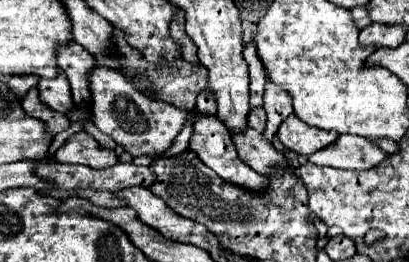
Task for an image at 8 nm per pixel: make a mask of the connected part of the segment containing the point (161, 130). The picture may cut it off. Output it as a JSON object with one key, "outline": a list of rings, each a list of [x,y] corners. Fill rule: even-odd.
{"outline":[[[94,68],[90,76],[90,88],[92,88],[92,122],[98,130],[112,136],[116,144],[124,146],[126,152],[132,156],[158,156],[166,152],[178,132],[184,128],[188,112],[182,112],[180,108],[174,108],[160,100],[148,100],[148,96],[142,96],[132,82],[128,82],[122,74],[108,70],[108,68]]]}

